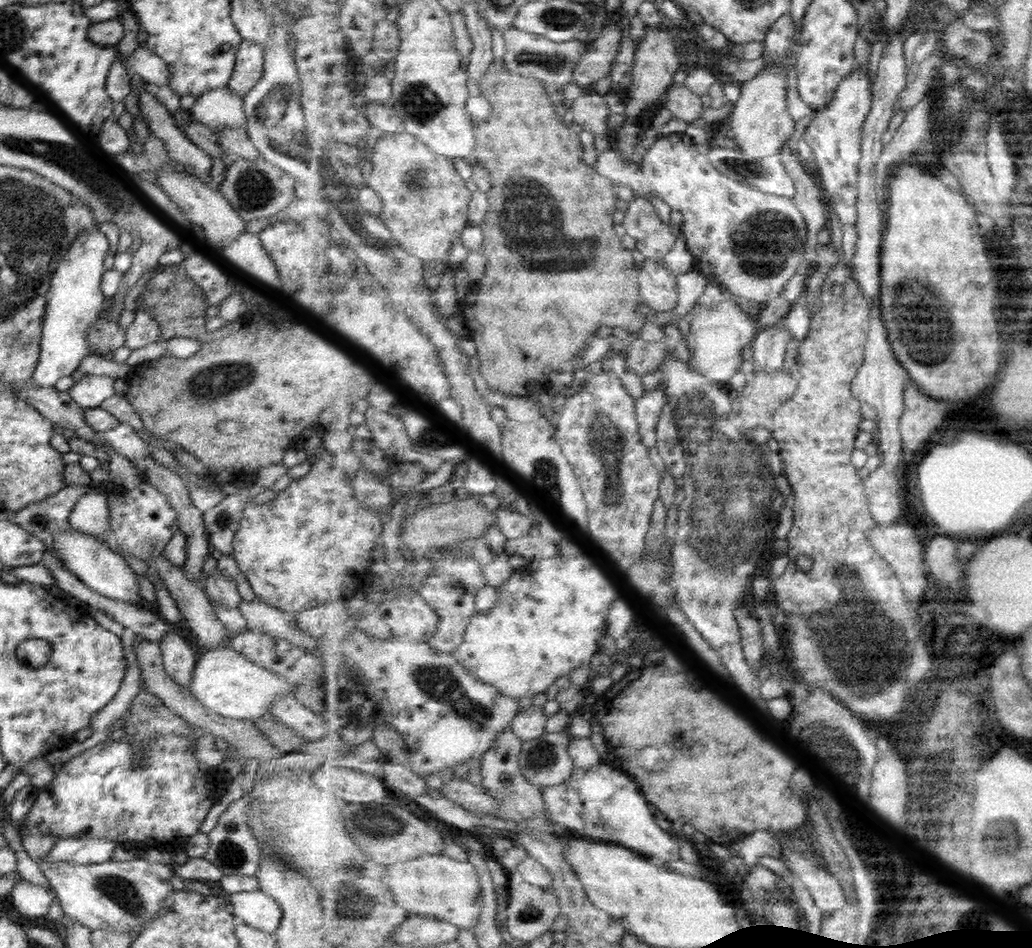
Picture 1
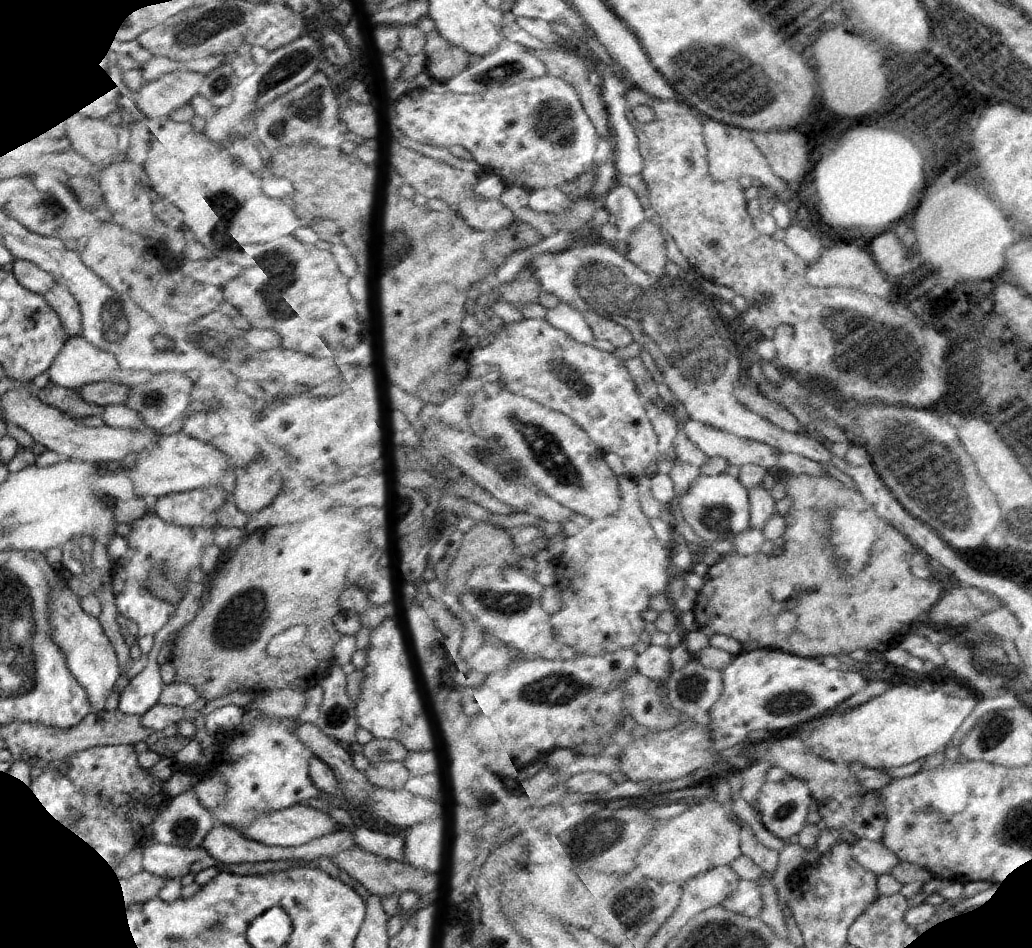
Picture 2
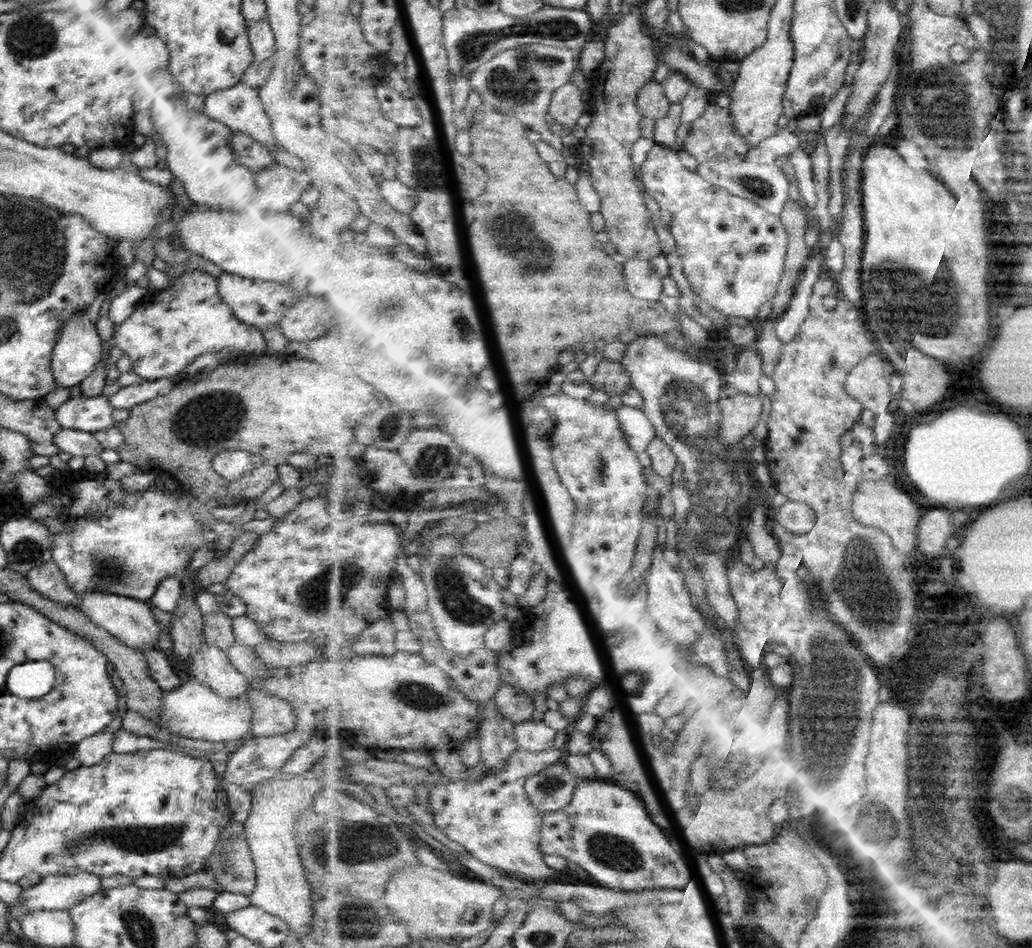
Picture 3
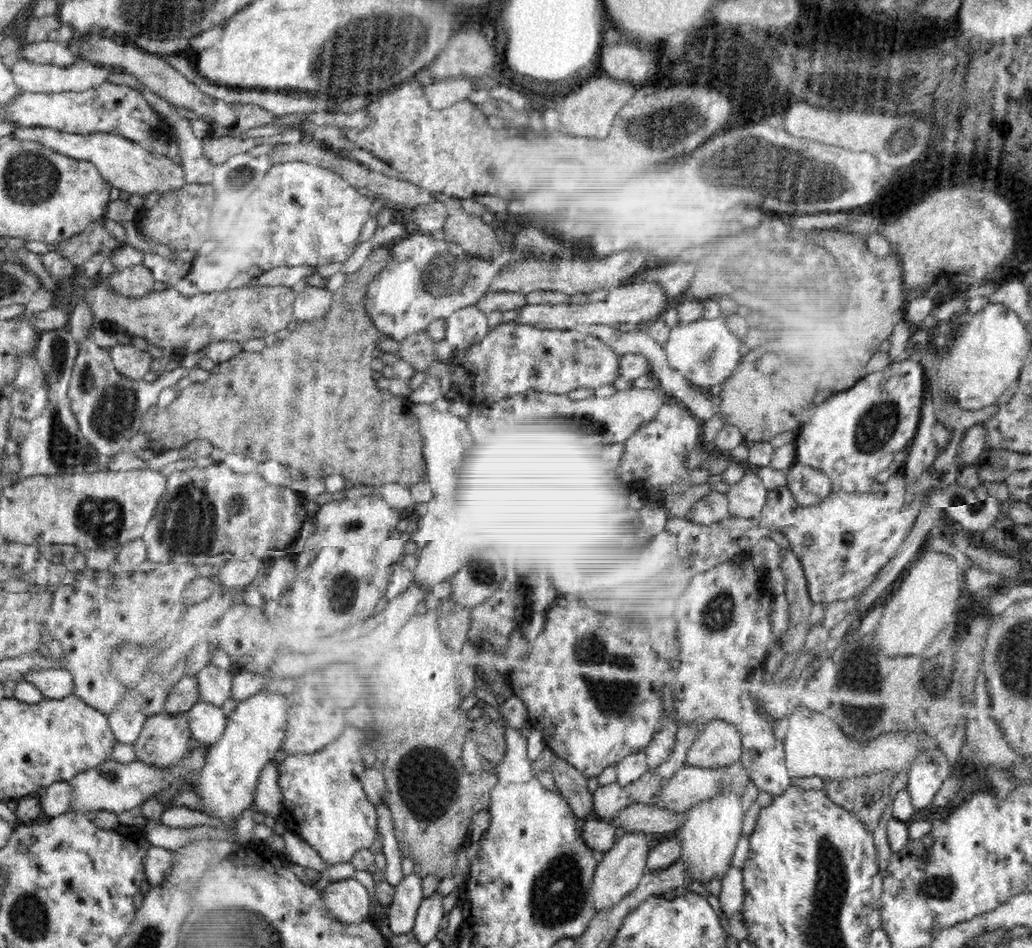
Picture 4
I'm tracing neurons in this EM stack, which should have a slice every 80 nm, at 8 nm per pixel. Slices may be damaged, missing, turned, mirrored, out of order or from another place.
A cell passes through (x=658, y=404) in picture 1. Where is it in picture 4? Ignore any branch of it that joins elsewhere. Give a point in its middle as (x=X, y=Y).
(x=467, y=325)

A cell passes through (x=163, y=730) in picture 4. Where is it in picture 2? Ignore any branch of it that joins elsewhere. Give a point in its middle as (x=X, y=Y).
(x=67, y=401)

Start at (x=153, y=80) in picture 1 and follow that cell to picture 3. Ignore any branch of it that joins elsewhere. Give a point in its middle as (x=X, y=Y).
(x=146, y=54)

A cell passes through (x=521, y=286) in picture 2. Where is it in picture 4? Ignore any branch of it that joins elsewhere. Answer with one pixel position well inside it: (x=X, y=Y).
(x=417, y=348)

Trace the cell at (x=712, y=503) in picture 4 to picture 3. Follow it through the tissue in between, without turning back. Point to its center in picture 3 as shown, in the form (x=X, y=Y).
(x=518, y=707)

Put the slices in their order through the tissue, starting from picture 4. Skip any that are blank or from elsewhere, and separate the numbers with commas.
4, 3, 2, 1

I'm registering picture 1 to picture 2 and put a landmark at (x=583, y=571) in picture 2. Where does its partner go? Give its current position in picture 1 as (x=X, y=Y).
(x=537, y=596)

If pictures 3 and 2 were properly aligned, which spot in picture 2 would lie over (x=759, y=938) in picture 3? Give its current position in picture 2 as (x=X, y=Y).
(x=987, y=679)

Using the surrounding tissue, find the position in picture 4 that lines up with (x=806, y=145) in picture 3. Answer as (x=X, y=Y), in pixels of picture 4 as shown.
(x=199, y=134)

